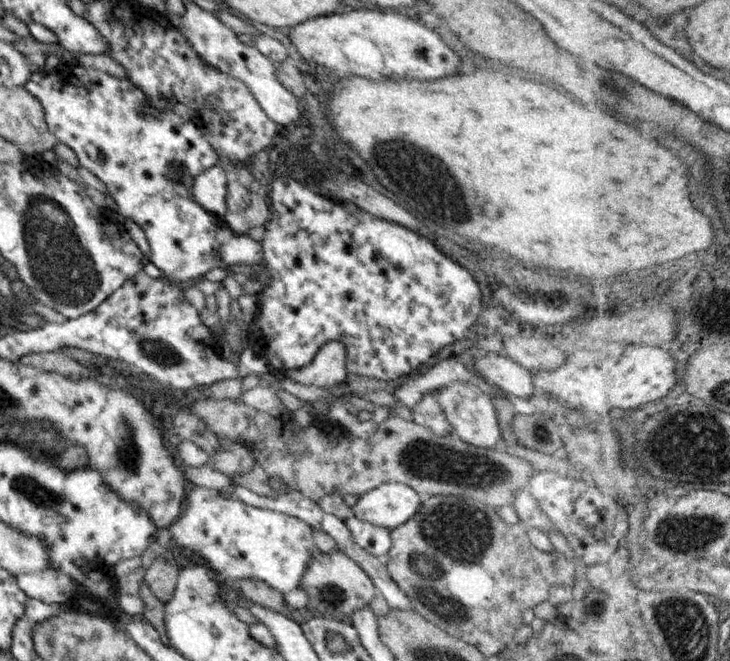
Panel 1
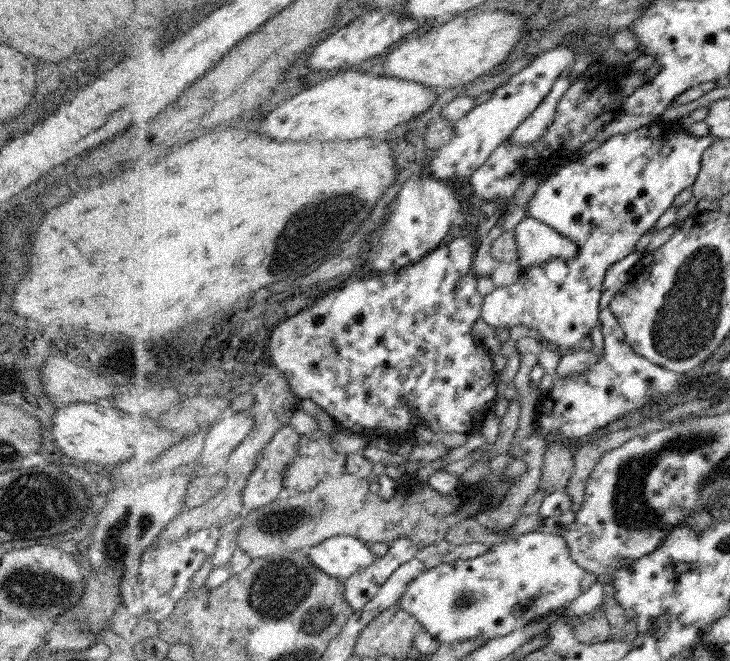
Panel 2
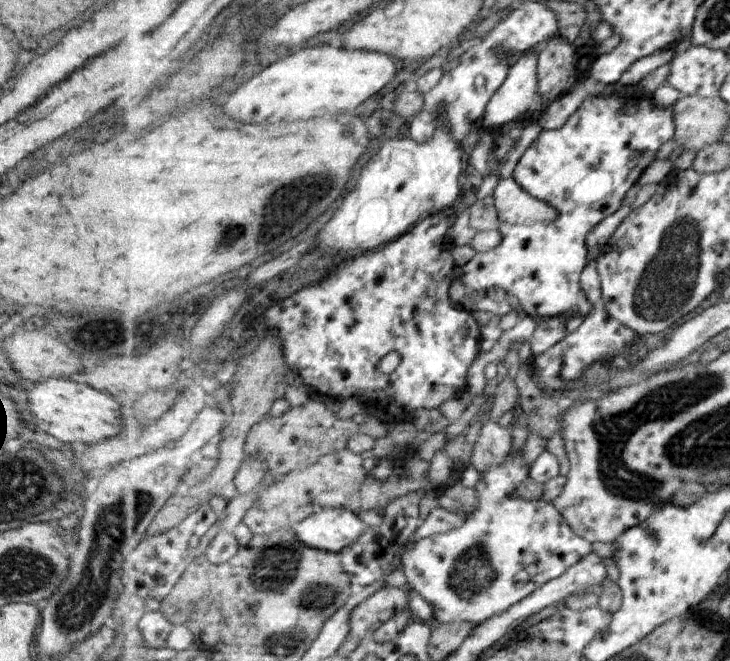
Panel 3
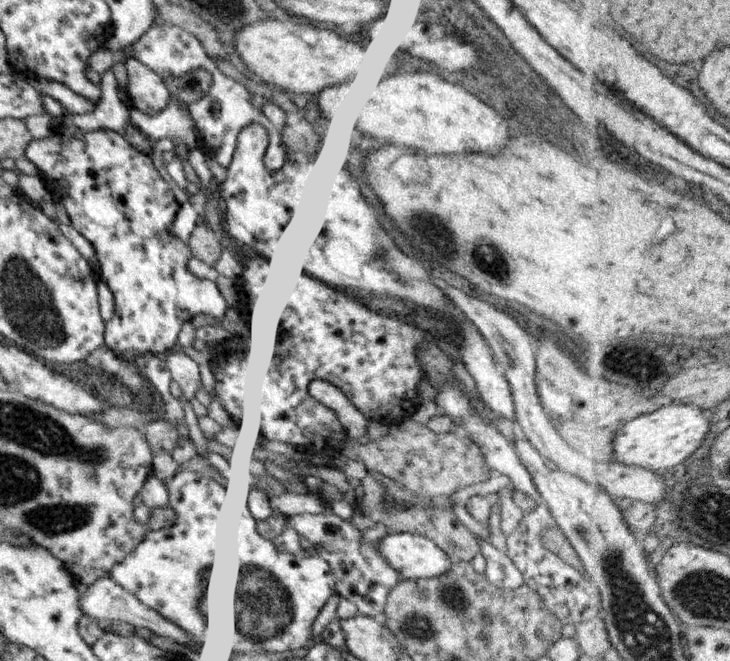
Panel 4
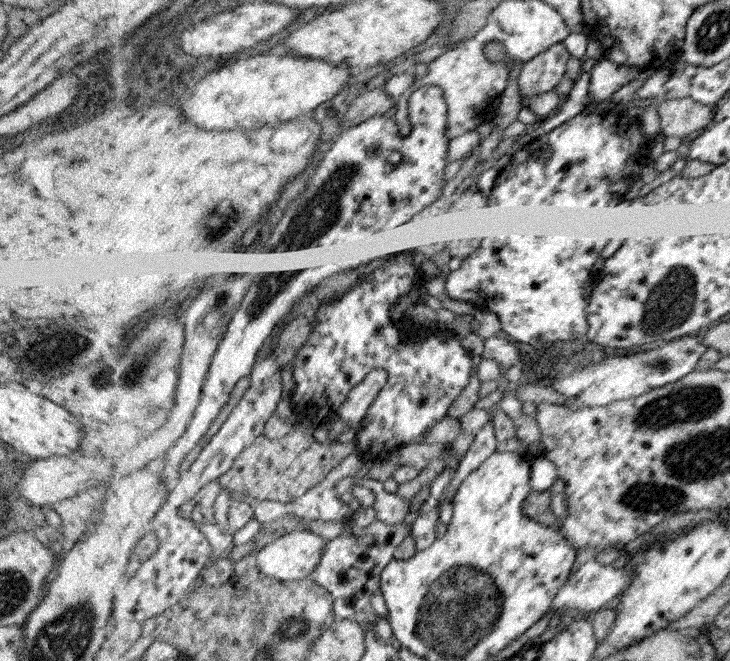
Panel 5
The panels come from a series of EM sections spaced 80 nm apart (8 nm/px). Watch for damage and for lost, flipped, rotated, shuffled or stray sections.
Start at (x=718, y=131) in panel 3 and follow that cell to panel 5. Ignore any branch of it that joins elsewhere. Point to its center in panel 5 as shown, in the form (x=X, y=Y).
(x=681, y=118)

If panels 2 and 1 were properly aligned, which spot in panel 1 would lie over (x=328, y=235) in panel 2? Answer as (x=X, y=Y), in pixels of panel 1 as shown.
(x=412, y=183)

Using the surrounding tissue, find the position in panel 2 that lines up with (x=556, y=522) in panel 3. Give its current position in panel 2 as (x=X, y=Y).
(x=566, y=553)

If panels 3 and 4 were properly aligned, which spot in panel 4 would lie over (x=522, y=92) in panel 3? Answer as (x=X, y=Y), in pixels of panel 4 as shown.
(x=175, y=122)

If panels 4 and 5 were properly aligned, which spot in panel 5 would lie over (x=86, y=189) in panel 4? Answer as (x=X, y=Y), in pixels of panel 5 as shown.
(x=603, y=168)

